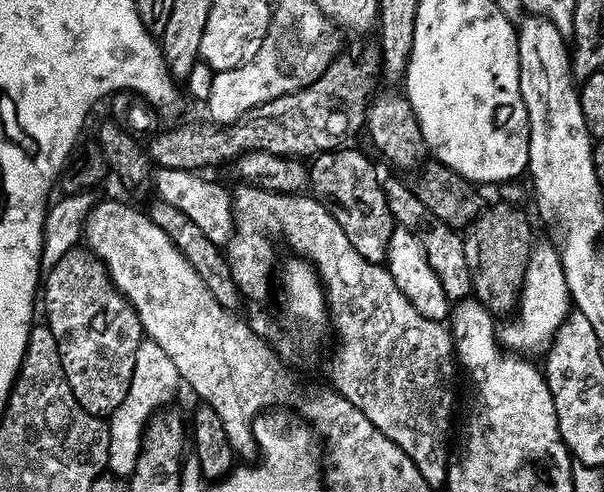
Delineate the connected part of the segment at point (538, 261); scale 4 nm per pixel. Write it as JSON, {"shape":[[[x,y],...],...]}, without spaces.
{"shape":[[[533,245],[528,256],[528,267],[524,273],[524,286],[520,290],[520,301],[505,326],[498,330],[498,341],[505,351],[520,356],[543,355],[552,345],[556,329],[566,321],[570,313],[568,285],[560,263],[560,251],[555,245]]]}

